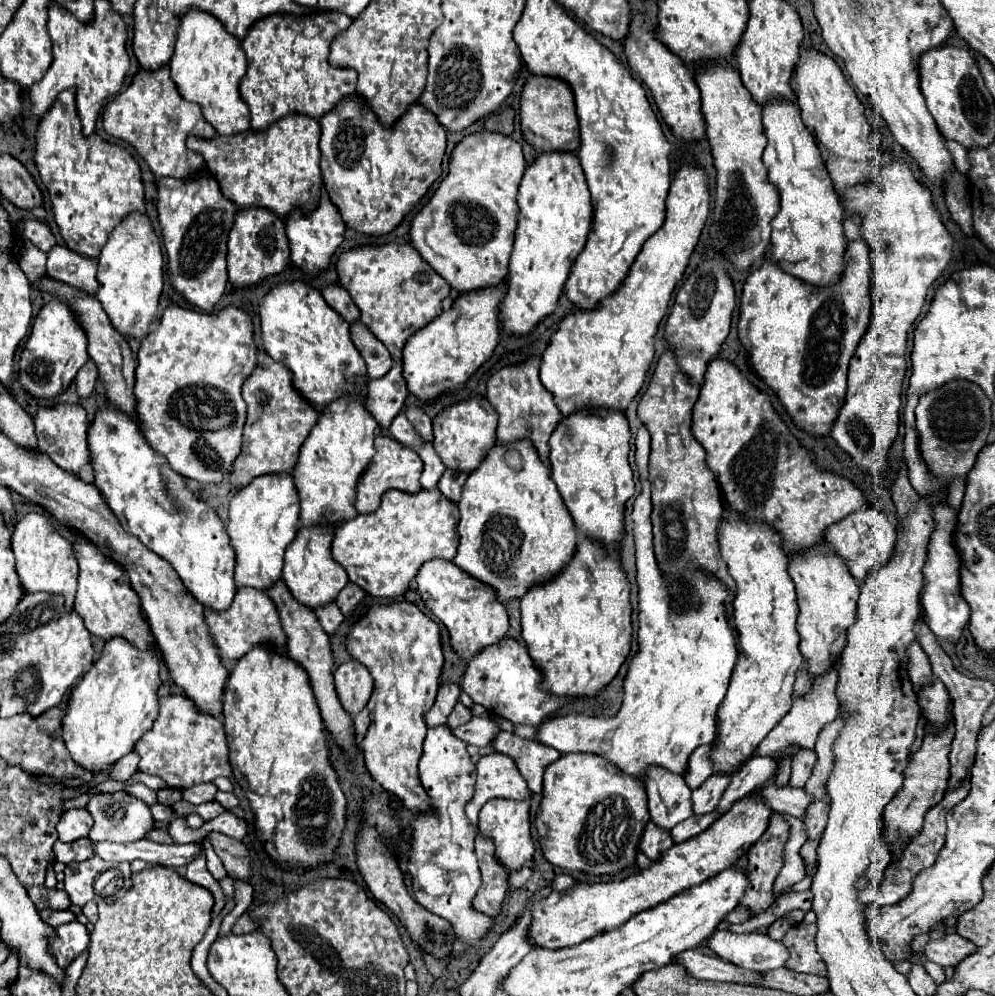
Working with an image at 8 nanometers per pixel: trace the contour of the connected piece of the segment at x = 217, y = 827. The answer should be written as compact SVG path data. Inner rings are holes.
M224 811L222 815L218 815L216 819L204 823L202 827L204 833L210 833L210 831L218 831L218 833L224 833L228 837L234 837L234 839L242 840L248 833L248 823L240 817L236 817L232 811Z

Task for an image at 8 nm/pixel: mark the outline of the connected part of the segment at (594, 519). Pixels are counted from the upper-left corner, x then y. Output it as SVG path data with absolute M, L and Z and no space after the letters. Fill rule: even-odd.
M578 409L572 415L562 417L558 421L552 437L550 437L550 471L552 479L576 523L576 527L602 541L604 545L612 545L612 549L618 547L618 543L624 537L624 505L634 495L634 481L632 481L632 469L628 463L630 453L630 423L624 415L624 411L614 409Z

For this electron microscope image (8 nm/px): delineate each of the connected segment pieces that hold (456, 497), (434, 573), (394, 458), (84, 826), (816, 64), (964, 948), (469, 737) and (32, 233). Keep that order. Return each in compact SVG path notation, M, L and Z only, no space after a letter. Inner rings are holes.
M446 469L444 475L438 481L438 489L452 501L460 501L460 493L462 493L462 485L466 483L468 473L456 473L452 469Z
M432 559L424 563L420 567L420 573L416 575L416 585L428 609L448 627L452 637L452 647L464 661L468 661L486 645L498 643L508 633L510 619L506 603L496 599L496 591L492 587L478 581L476 577L470 577L454 561Z
M378 435L374 441L374 447L376 447L376 455L374 455L372 463L368 465L366 473L362 475L360 485L356 489L356 503L354 505L356 505L358 513L376 511L382 493L386 493L388 489L400 489L406 493L416 493L422 489L420 487L420 475L424 471L424 463L414 449L398 443L390 435Z
M68 809L64 811L64 815L60 817L56 831L58 831L58 839L60 841L76 841L80 837L86 837L88 831L92 829L92 817L86 809Z
M802 49L792 73L792 89L802 111L802 121L812 131L822 151L822 159L834 181L836 193L842 193L850 185L858 185L870 177L876 177L882 165L878 151L880 137L870 135L872 127L866 119L864 107L856 97L852 85L846 81L838 63L818 49Z
M954 933L954 935L944 935L940 939L930 939L930 943L924 945L924 957L938 965L956 967L974 949L976 947L970 941L966 941L958 933Z
M472 717L466 725L456 727L454 735L458 735L468 745L488 747L492 745L494 737L500 733L500 725L492 717Z
M26 219L24 221L24 235L42 251L50 251L56 245L56 239L54 239L52 231L48 229L48 225L44 225L38 219Z

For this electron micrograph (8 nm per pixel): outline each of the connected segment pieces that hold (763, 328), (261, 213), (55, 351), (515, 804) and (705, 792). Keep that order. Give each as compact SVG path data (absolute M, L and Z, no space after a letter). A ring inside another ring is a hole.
M850 241L844 271L830 287L804 283L780 269L776 261L762 261L744 283L738 337L750 353L756 373L778 393L790 417L814 435L830 433L844 405L848 363L872 315L870 269L868 245Z
M264 207L238 209L234 227L228 235L228 279L234 287L252 287L268 275L276 275L288 267L290 247L282 217Z
M52 299L40 309L40 313L34 319L30 339L24 345L24 351L20 355L18 381L24 385L24 389L30 395L40 399L50 399L62 393L70 385L70 381L76 377L78 369L90 359L86 341L88 337L84 333L84 327L80 325L76 313L70 311L68 303L60 299Z
M492 799L484 809L480 811L480 823L478 829L482 835L492 837L496 843L496 857L498 861L508 869L516 871L520 869L528 859L532 859L536 847L530 835L530 799L526 801L504 801L504 799Z
M714 773L692 793L692 803L694 803L694 813L696 815L710 813L710 811L714 811L718 807L720 797L724 795L724 789L728 787L730 777L732 775Z

